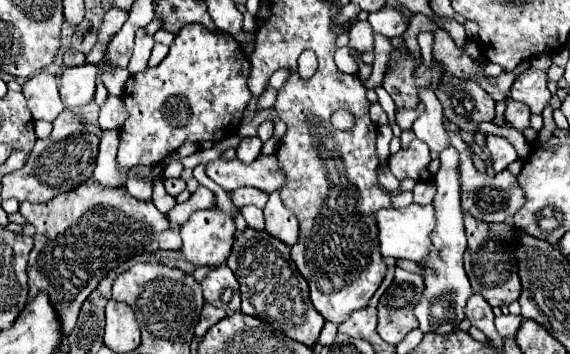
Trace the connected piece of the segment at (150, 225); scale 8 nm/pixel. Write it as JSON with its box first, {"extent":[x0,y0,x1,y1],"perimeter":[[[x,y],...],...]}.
{"extent":[20,178,182,336],"perimeter":[[[88,178],[76,190],[58,194],[50,202],[44,202],[44,204],[22,202],[20,214],[36,228],[34,248],[32,248],[30,260],[28,260],[28,294],[32,298],[40,290],[48,292],[52,306],[60,314],[60,322],[62,322],[66,336],[72,332],[84,300],[92,294],[92,290],[110,270],[114,270],[118,264],[130,260],[132,256],[138,256],[144,252],[156,252],[156,250],[178,250],[182,246],[180,226],[172,224],[168,220],[168,216],[162,214],[150,200],[136,200],[134,196],[130,196],[126,192],[124,186],[122,188],[102,188],[94,178]]]}

